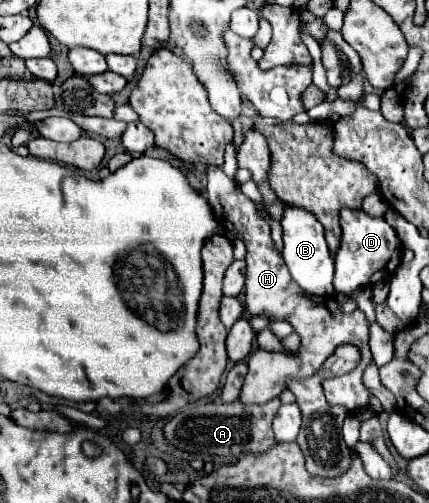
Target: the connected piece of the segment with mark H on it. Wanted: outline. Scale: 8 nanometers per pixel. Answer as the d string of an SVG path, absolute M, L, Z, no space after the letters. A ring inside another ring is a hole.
M206 165L206 177L208 177L208 203L216 211L218 219L232 225L232 235L242 239L246 243L248 255L246 255L246 309L250 315L266 315L270 321L288 321L294 331L302 337L302 345L294 357L284 353L270 353L264 349L258 349L248 359L248 375L244 379L244 387L240 393L240 403L246 405L262 405L280 395L286 389L286 379L292 377L308 377L314 375L322 363L336 351L340 345L354 345L360 349L360 365L342 375L326 379L324 393L328 403L332 405L344 405L350 411L368 405L370 391L362 385L362 371L372 361L372 353L368 347L368 321L362 311L354 313L342 313L338 303L332 297L312 297L300 291L296 281L290 277L288 267L284 259L278 255L274 241L270 239L270 227L266 219L260 215L256 205L238 189L236 181L226 177L224 171L216 165ZM224 211L224 217L222 217Z

